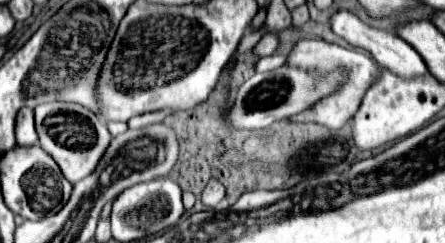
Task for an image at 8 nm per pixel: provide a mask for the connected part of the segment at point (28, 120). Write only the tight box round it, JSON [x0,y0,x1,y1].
[16,107,38,147]

